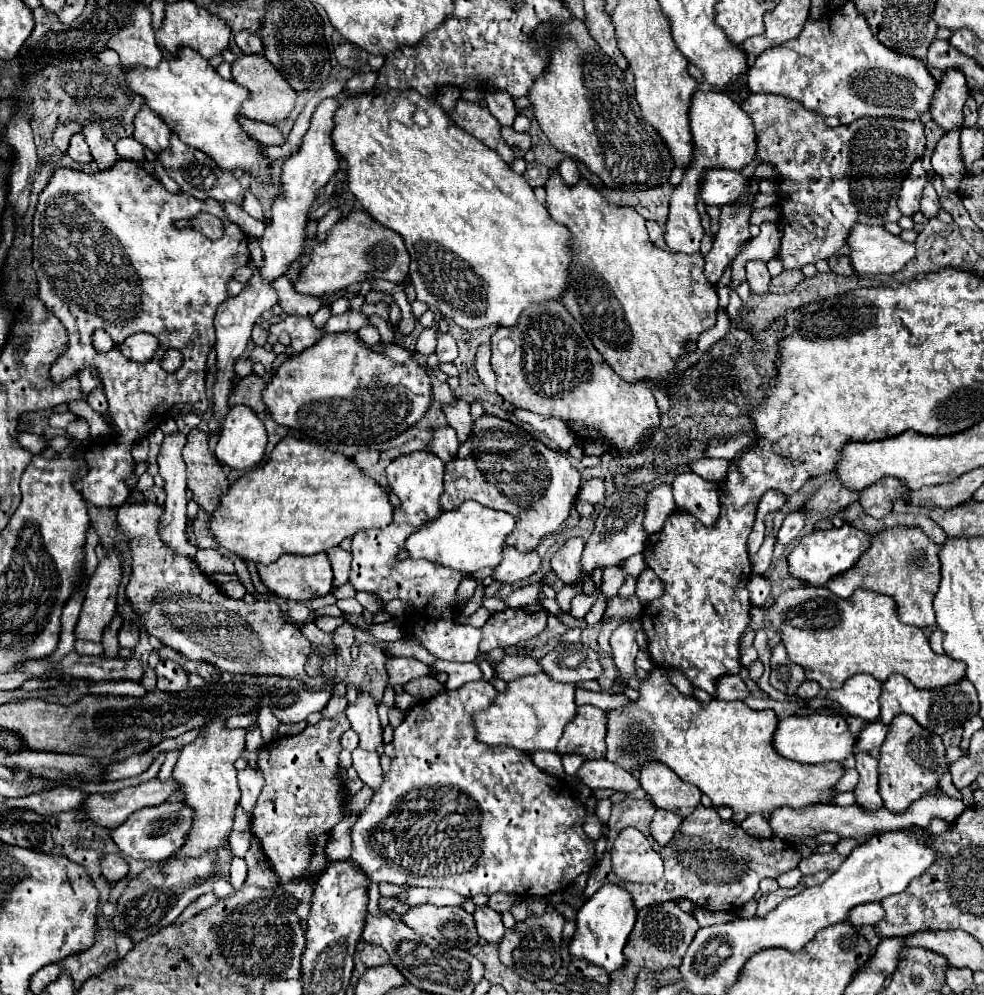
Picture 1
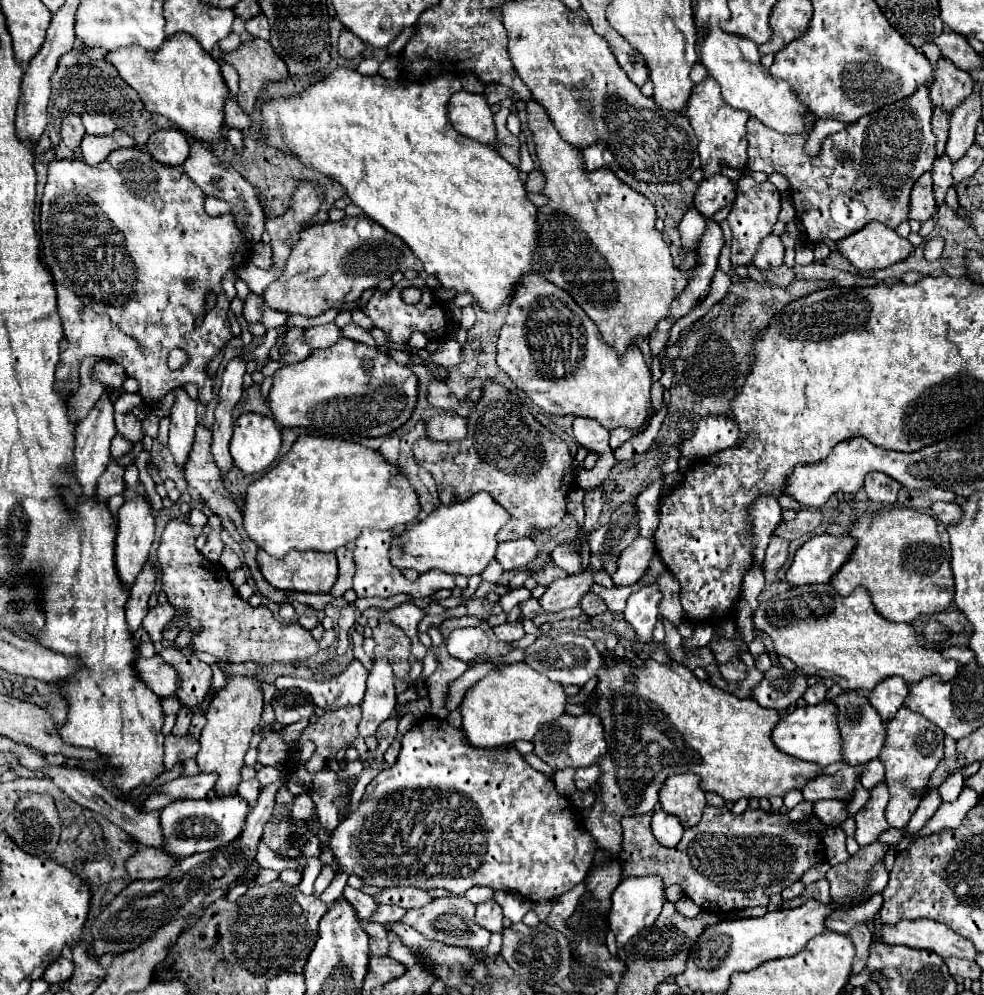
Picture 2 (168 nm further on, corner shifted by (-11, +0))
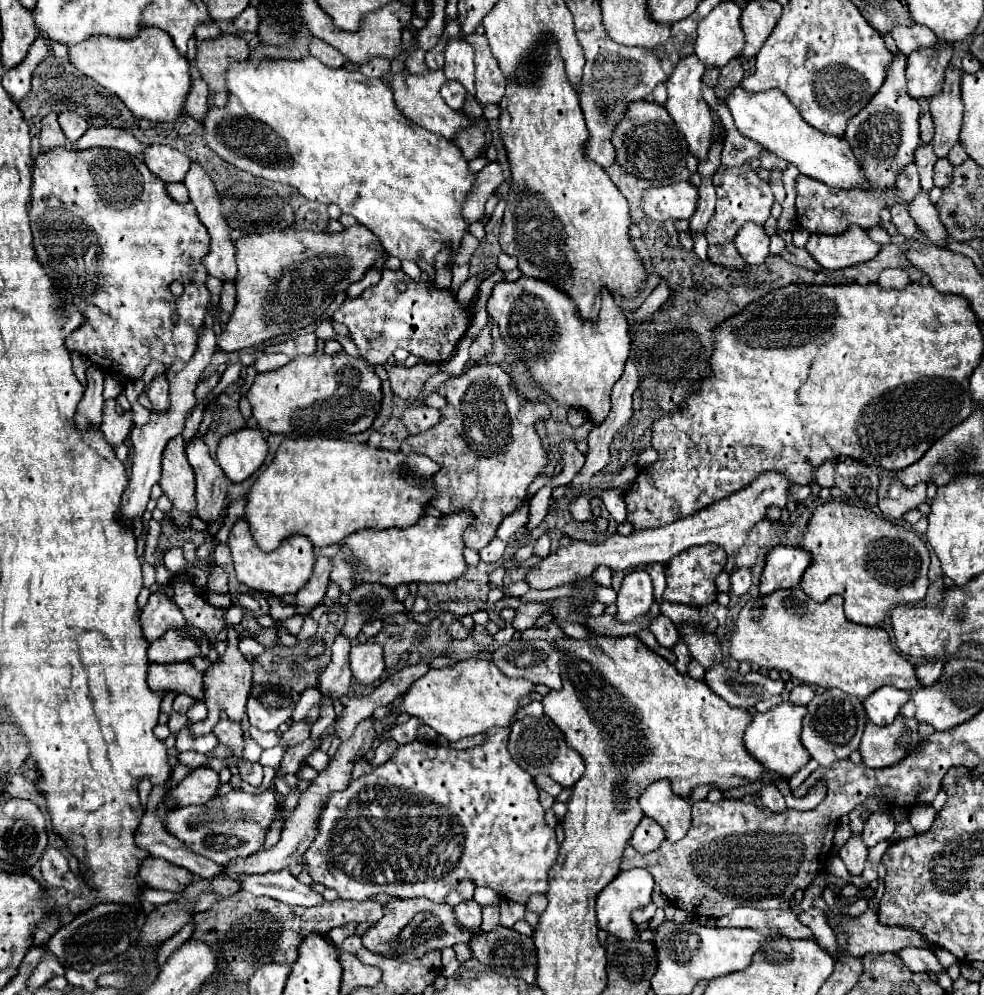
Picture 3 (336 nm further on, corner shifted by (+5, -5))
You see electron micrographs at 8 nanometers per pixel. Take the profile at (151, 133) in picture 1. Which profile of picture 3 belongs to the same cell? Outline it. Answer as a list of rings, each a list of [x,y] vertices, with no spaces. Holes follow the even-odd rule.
[[[154,143],[144,149],[144,163],[154,175],[158,175],[168,183],[168,181],[182,181],[192,161],[184,153],[172,149],[170,145]]]

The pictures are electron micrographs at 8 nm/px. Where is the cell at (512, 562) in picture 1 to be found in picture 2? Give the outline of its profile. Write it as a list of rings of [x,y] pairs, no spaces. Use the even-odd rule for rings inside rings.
[[[520,538],[512,542],[502,542],[496,552],[496,560],[502,564],[504,570],[520,570],[524,568],[534,556],[538,548],[532,538]]]

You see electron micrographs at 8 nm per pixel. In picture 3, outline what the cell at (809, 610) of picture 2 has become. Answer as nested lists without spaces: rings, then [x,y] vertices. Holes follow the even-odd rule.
[[[800,587],[750,599],[738,615],[730,639],[730,655],[736,661],[758,663],[770,671],[788,671],[806,685],[838,687],[858,699],[866,699],[884,685],[904,691],[920,687],[916,667],[894,649],[882,627],[852,623],[844,615],[842,595],[832,595],[824,603],[816,603]]]

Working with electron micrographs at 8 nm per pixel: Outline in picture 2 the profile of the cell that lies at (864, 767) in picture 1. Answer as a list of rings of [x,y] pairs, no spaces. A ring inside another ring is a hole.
[[[878,784],[872,788],[872,798],[868,804],[854,816],[856,820],[856,842],[860,846],[868,846],[878,840],[882,832],[888,830],[888,822],[884,818],[884,810],[888,804],[888,788],[886,784]]]

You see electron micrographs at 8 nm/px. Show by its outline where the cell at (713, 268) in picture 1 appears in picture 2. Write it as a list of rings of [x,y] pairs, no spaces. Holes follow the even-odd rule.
[[[742,176],[738,182],[736,182],[736,188],[738,188],[738,196],[736,196],[736,202],[728,214],[728,224],[732,228],[732,268],[740,266],[740,264],[748,264],[758,246],[760,246],[760,240],[764,236],[768,236],[778,220],[778,214],[780,214],[780,192],[778,188],[772,184],[772,182],[762,182],[758,184],[752,176]]]

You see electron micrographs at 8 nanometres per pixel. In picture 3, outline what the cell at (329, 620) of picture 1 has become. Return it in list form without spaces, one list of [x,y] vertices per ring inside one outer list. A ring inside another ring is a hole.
[[[306,617],[306,621],[304,621],[304,627],[300,629],[300,633],[296,635],[300,641],[308,641],[308,639],[312,639],[314,635],[316,635],[316,629],[318,629],[318,623],[312,619],[312,617]]]

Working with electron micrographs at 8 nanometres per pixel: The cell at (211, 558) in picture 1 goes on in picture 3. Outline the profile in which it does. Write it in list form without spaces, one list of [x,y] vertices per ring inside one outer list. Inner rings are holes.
[[[216,567],[210,577],[208,577],[208,583],[206,583],[206,589],[208,591],[214,591],[214,593],[228,593],[228,575],[222,567]]]

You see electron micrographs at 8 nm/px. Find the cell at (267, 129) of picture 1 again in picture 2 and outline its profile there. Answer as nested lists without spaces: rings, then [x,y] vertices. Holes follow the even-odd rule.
[[[226,102],[224,104],[224,126],[246,132],[250,128],[250,116],[238,106],[238,102]]]

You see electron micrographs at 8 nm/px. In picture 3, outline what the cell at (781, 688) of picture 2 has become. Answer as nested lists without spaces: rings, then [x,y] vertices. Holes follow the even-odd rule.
[[[716,665],[712,671],[706,671],[704,681],[728,705],[740,709],[752,709],[758,701],[770,699],[784,691],[782,679],[772,681],[770,677],[754,671],[750,671],[748,675],[740,675],[738,671],[724,665]]]

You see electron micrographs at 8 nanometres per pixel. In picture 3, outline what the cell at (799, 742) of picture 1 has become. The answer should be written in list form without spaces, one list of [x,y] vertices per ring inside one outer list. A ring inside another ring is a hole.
[[[782,701],[780,705],[776,705],[774,709],[770,709],[766,713],[756,713],[744,735],[744,745],[746,745],[748,753],[752,757],[756,757],[768,771],[776,771],[780,775],[792,777],[812,759],[800,741],[804,715],[806,715],[806,707],[794,705],[790,701]]]

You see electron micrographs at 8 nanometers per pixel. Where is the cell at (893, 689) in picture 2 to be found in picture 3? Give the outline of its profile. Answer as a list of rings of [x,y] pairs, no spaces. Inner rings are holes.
[[[880,687],[864,699],[864,709],[874,725],[888,725],[908,699],[910,693],[904,693],[896,687]]]

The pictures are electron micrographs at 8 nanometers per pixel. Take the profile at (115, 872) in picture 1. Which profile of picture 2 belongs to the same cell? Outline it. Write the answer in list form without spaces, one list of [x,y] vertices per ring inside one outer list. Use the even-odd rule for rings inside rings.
[[[140,848],[128,862],[128,874],[132,880],[156,880],[170,874],[178,858],[160,848]]]

